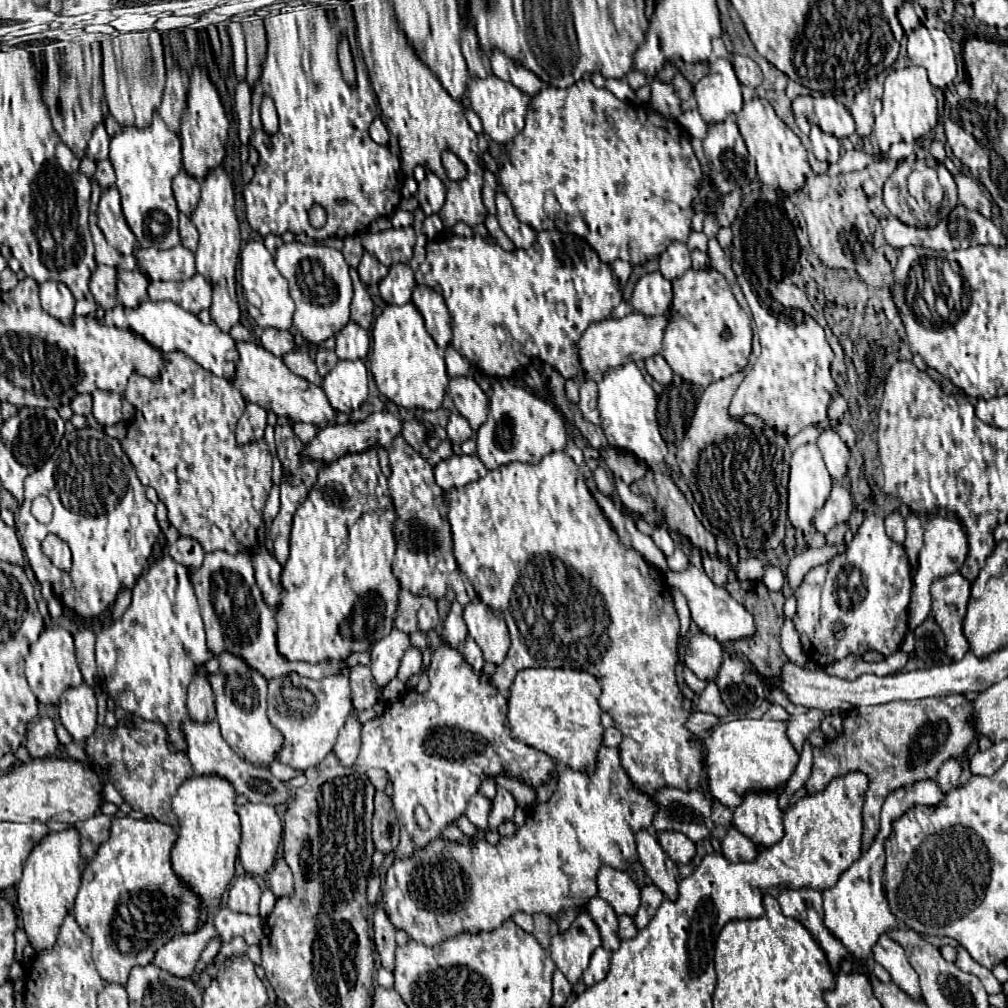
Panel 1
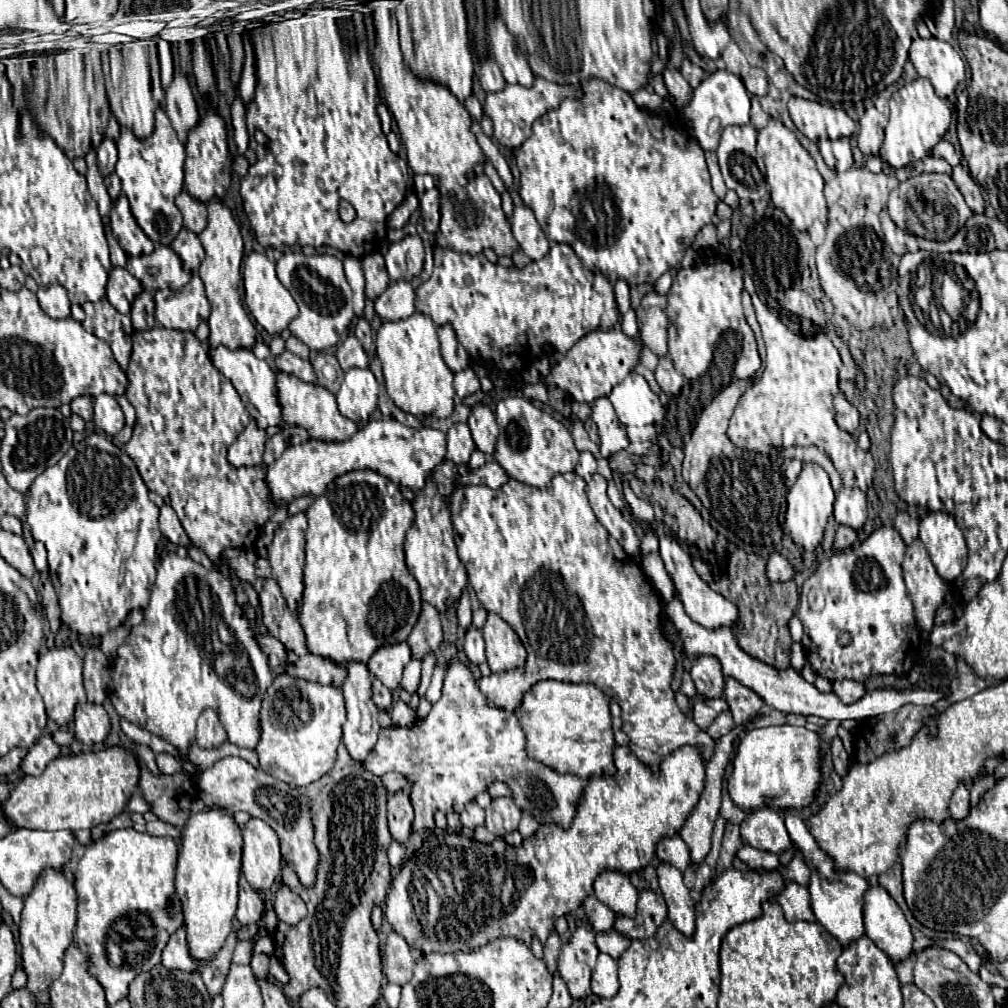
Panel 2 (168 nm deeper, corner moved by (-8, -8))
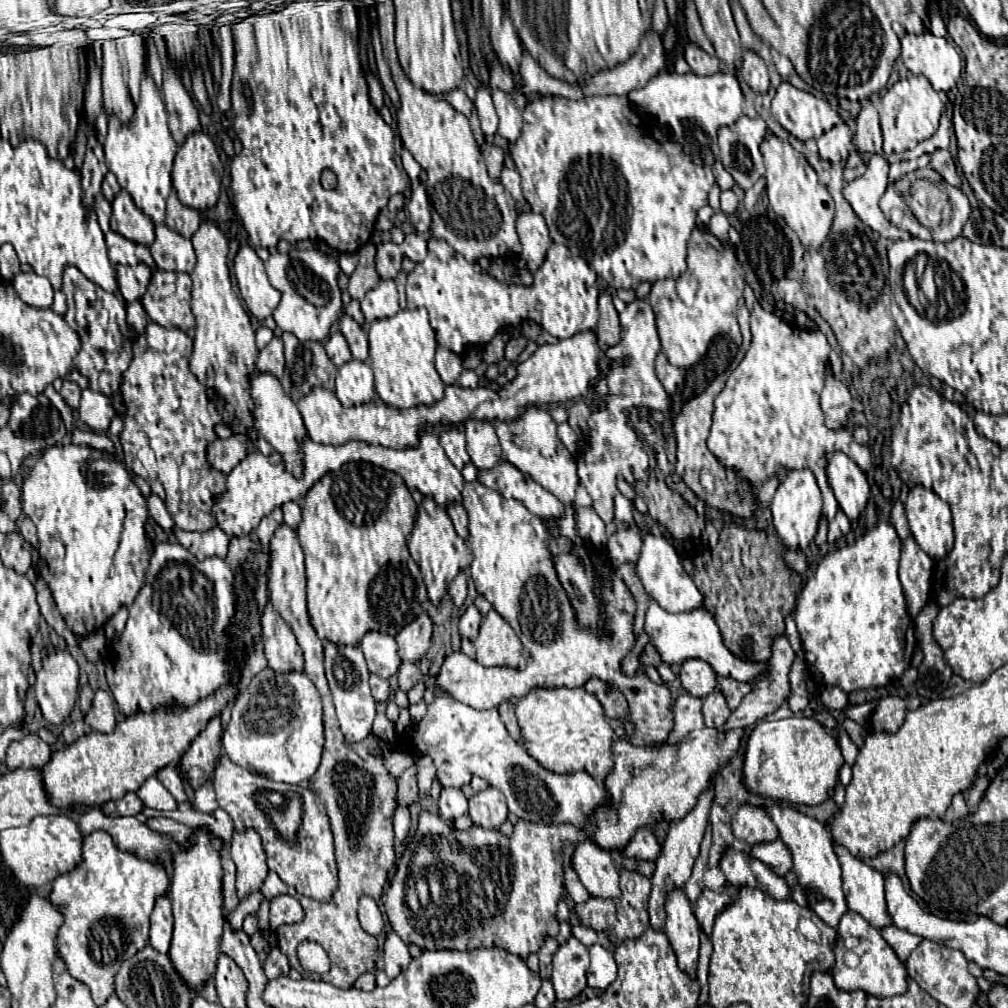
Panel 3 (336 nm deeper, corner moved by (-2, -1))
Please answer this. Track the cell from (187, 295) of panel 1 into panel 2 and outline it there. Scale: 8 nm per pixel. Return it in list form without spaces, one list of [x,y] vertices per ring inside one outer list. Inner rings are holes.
[[[195,273],[181,291],[155,293],[155,319],[165,329],[195,331],[197,325],[211,315],[211,303],[205,295],[203,281]]]

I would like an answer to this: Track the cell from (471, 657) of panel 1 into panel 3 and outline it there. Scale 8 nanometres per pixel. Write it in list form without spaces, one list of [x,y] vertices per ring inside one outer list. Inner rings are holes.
[[[469,606],[465,610],[465,614],[461,616],[461,620],[459,620],[459,632],[461,632],[461,636],[469,638],[473,642],[475,636],[477,636],[477,632],[479,632],[481,620],[483,620],[483,616],[479,614],[477,606]]]

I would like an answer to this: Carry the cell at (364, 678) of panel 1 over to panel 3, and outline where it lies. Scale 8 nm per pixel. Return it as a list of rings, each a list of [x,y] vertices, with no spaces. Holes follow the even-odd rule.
[[[371,674],[369,684],[371,684],[373,698],[375,698],[377,702],[385,702],[385,700],[387,700],[387,696],[389,696],[389,682],[387,682],[385,678],[379,678],[379,676]]]

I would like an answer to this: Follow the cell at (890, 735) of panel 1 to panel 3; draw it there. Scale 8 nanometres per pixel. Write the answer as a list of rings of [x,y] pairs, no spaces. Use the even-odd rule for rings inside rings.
[[[887,696],[879,700],[877,710],[871,716],[871,728],[875,732],[897,732],[907,714],[907,700],[899,696]]]

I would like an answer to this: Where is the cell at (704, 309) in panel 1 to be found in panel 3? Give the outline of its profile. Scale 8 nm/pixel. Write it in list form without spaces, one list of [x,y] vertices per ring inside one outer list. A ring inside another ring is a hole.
[[[693,230],[689,240],[687,272],[679,280],[657,280],[649,292],[649,304],[655,312],[659,340],[671,364],[691,368],[705,356],[711,340],[719,334],[733,334],[733,342],[741,344],[735,312],[745,288],[743,274],[745,272],[731,246],[717,240],[707,230]]]

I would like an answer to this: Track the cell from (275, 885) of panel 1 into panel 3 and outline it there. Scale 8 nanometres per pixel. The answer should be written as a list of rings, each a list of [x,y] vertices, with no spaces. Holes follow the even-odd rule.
[[[277,896],[271,900],[271,912],[269,912],[269,930],[275,932],[281,924],[295,924],[305,918],[303,906],[293,896]]]

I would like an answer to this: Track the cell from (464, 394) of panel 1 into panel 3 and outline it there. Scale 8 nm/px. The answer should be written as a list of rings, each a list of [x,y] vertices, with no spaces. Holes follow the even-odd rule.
[[[469,420],[465,422],[467,452],[477,470],[491,470],[501,464],[501,446],[495,436],[493,424]]]

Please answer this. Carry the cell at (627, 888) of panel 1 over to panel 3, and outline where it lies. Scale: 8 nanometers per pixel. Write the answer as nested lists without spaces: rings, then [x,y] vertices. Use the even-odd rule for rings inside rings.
[[[583,840],[575,846],[571,864],[591,896],[619,896],[619,870],[609,850]]]

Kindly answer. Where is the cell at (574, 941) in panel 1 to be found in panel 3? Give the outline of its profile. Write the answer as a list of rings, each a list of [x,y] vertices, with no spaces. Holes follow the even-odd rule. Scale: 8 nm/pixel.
[[[569,938],[567,944],[559,946],[553,956],[553,988],[559,1000],[575,998],[587,986],[589,950],[577,938]]]

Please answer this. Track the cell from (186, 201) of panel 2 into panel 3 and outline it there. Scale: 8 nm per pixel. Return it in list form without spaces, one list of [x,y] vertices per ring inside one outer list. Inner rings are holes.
[[[171,192],[171,196],[167,198],[165,224],[167,224],[173,232],[181,234],[183,238],[191,238],[191,236],[197,232],[199,224],[201,224],[201,216],[199,216],[197,210],[183,206],[183,204],[179,202],[177,194]]]

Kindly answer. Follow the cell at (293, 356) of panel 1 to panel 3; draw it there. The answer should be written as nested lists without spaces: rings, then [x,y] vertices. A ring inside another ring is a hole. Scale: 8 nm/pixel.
[[[273,338],[257,356],[257,370],[259,372],[269,372],[273,376],[281,376],[283,374],[283,364],[285,364],[285,358],[283,358],[283,342],[281,338]]]

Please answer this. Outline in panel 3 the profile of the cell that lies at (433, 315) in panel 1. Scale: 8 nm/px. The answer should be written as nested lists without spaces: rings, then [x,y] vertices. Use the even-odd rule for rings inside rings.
[[[437,348],[435,368],[437,368],[437,372],[445,384],[455,384],[459,374],[463,372],[463,362],[457,354],[447,352],[447,348]]]

